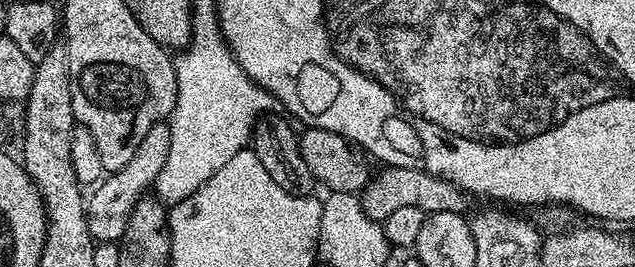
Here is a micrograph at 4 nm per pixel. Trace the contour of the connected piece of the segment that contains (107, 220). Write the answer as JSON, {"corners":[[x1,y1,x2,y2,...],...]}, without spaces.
{"corners":[[157,124,152,126,142,136,142,144,134,152,130,164,126,164,118,173,112,172,107,175,89,193,86,198,86,213,88,216,88,231,97,243,114,242,119,243,127,228,127,220,132,214,132,209,138,204,140,198,145,197,144,190,153,185,166,164,166,156,170,148,170,132,167,125]]}

